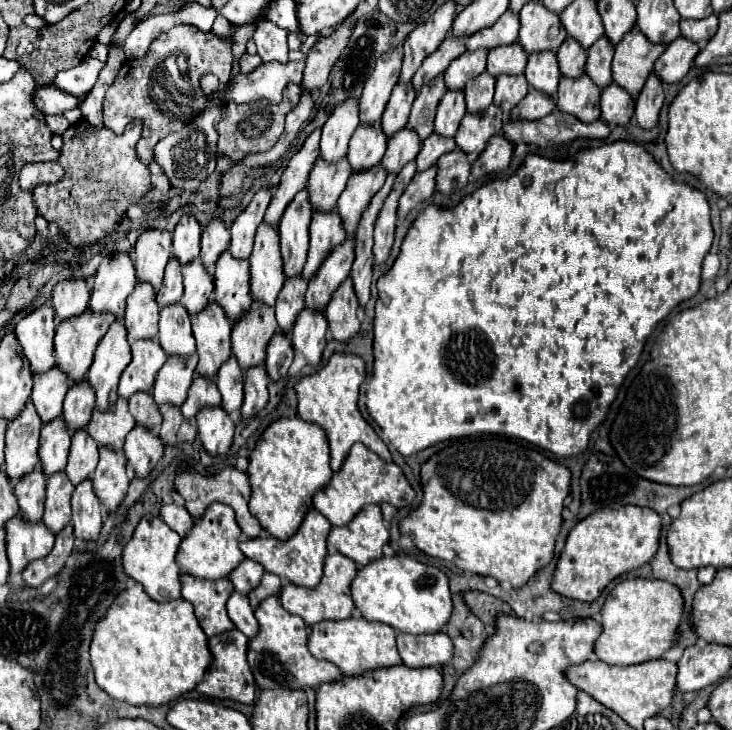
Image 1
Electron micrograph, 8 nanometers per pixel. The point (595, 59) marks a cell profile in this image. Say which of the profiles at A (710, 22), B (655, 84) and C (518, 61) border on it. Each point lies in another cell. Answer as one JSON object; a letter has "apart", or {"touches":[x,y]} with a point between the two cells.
{"A":"apart","B":"apart","C":"apart"}

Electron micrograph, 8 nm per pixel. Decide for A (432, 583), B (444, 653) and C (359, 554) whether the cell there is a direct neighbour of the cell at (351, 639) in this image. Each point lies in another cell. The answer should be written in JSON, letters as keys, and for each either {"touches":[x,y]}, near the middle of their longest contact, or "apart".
{"A":{"touches":[375,620]},"B":{"touches":[397,647]},"C":"apart"}

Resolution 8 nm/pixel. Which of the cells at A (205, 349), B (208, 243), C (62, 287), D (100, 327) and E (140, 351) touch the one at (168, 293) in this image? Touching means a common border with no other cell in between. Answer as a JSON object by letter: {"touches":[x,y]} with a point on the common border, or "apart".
{"A":"apart","B":"apart","C":"apart","D":"apart","E":"apart"}

